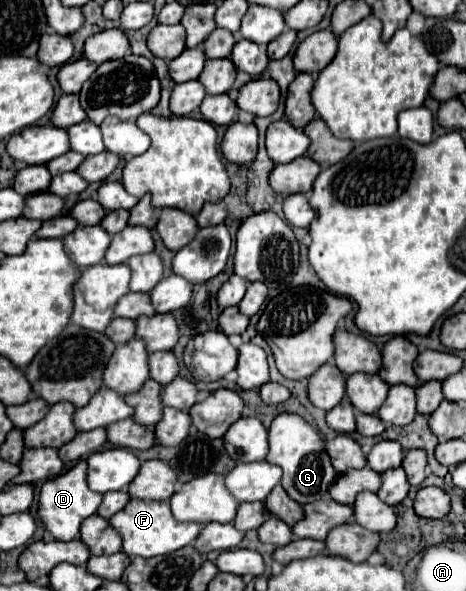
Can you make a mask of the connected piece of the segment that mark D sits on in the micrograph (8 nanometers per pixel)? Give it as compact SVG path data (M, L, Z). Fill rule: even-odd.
M80 460L68 472L60 474L58 478L48 480L40 490L40 510L38 510L38 514L40 514L40 520L44 522L46 530L50 530L56 540L74 540L74 538L78 538L82 520L96 514L100 504L102 504L102 494L88 488L86 472L88 472L88 464L86 464L86 460Z

